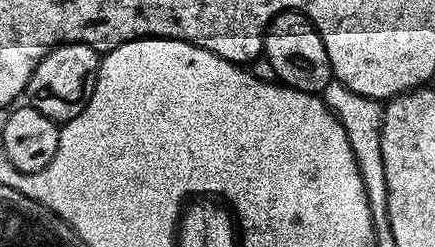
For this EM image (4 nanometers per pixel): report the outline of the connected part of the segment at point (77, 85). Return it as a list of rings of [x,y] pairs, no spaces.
[[[60,43],[57,47],[49,48],[43,61],[35,65],[35,73],[31,73],[31,81],[25,87],[28,106],[39,109],[43,117],[51,117],[58,125],[79,117],[87,101],[91,101],[91,93],[95,93],[101,56],[102,52],[82,43]]]

